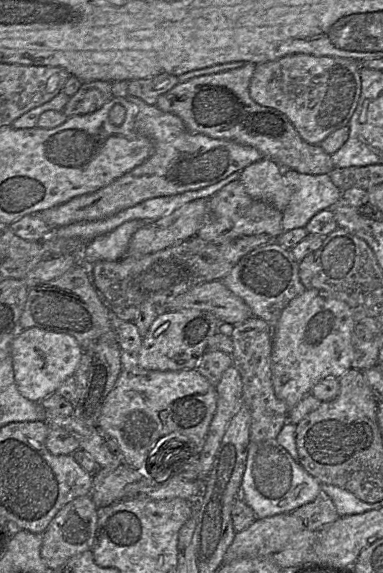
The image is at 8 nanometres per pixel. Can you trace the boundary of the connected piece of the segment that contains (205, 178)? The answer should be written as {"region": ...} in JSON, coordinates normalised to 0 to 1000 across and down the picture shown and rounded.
{"region":[[[339,166],[326,171],[358,187],[350,222],[360,234],[397,248],[394,272],[368,288],[256,333],[193,344],[99,372],[136,400],[201,387],[274,382],[386,347],[460,340],[556,323],[687,276],[681,267],[655,255],[504,232],[486,223],[465,202],[426,195],[405,183],[386,183],[363,171]]]}

